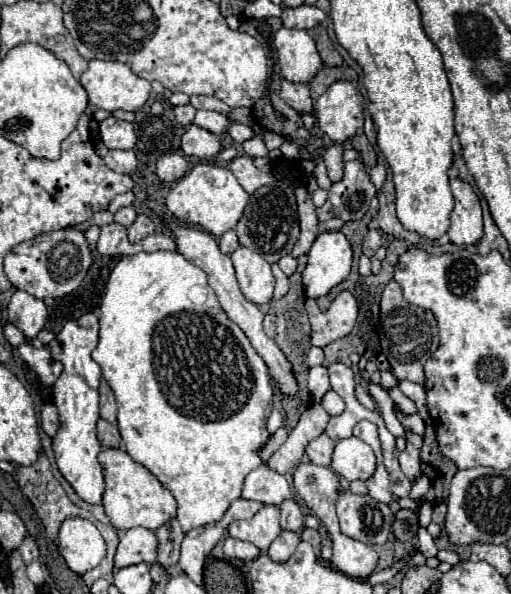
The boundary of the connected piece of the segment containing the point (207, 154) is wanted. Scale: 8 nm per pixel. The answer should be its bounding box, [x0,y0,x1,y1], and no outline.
[181,125,221,159]

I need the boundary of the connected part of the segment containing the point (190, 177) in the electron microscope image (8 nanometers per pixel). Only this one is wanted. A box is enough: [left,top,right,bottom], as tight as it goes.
[167,163,249,237]

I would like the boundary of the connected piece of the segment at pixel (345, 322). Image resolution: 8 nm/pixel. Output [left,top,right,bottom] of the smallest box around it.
[305,291,359,347]

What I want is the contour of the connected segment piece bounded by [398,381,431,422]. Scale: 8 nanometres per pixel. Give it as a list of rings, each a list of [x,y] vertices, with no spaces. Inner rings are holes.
[[[401,381],[399,382],[398,387],[409,397],[417,407],[417,413],[421,416],[421,418],[428,422],[431,419],[429,411],[426,407],[426,391],[421,387],[421,385],[417,385],[417,383],[413,383],[410,381]]]

